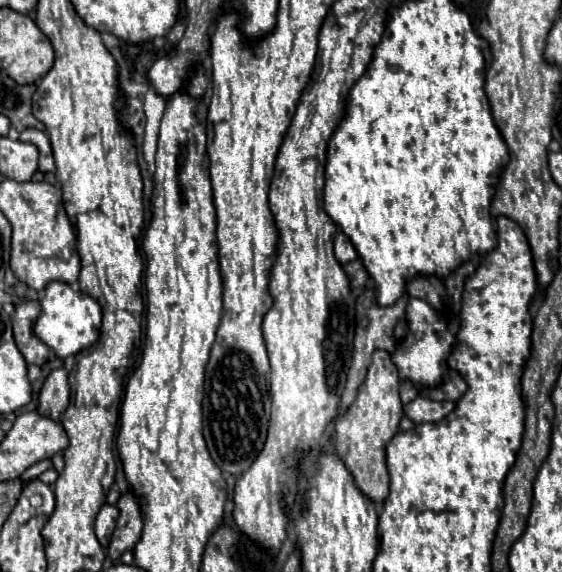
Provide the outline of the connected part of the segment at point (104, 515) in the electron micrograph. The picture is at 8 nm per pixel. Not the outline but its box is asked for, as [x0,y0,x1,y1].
[94,503,120,547]

